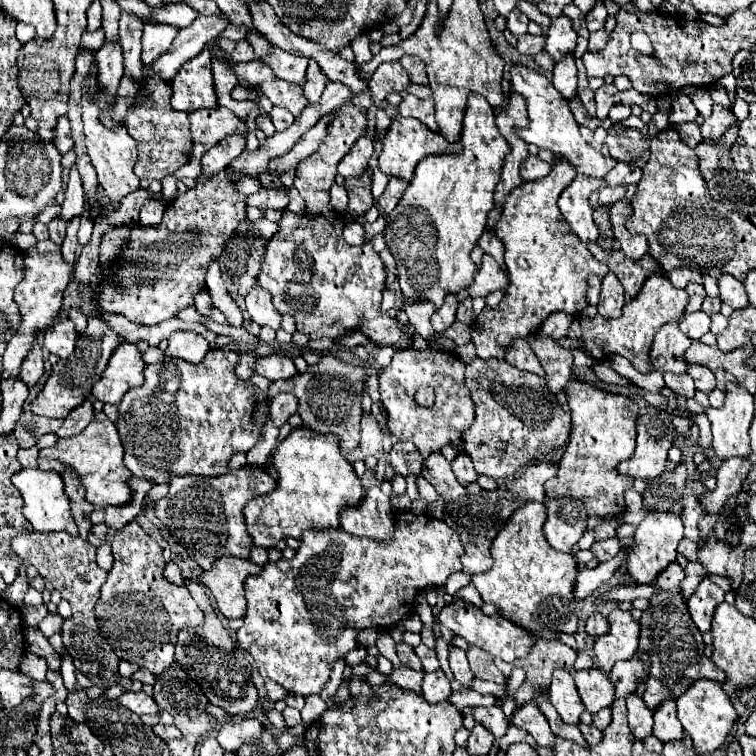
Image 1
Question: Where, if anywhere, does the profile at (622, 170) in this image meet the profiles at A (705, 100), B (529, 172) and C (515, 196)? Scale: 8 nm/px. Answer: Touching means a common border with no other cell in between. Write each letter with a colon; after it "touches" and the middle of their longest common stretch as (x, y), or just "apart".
A: apart
B: apart
C: apart

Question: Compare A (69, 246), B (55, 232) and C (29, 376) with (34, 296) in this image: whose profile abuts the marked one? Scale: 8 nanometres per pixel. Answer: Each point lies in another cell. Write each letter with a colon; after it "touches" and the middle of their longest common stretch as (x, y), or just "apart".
A: touches (64, 259)
B: touches (53, 242)
C: touches (26, 357)

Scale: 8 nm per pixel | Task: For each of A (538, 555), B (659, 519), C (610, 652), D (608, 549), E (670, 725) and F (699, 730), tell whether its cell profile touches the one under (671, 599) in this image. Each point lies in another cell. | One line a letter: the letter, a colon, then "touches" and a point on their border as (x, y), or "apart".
A: apart
B: touches (663, 570)
C: touches (639, 638)
D: apart
E: touches (663, 703)
F: touches (696, 681)

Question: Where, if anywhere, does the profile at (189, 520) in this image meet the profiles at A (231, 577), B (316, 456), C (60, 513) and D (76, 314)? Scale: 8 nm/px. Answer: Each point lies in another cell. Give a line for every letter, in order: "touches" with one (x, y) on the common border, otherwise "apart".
A: touches (226, 556)
B: touches (247, 504)
C: apart
D: apart

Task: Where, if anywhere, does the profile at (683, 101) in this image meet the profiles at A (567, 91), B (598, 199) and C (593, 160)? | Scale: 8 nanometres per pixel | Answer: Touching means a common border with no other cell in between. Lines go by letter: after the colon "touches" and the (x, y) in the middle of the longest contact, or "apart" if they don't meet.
A: apart
B: apart
C: apart

